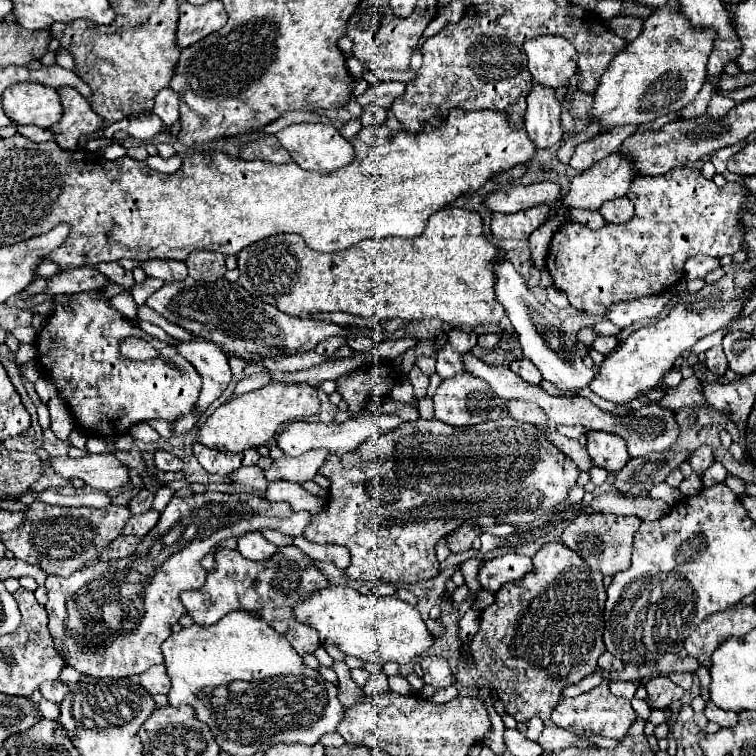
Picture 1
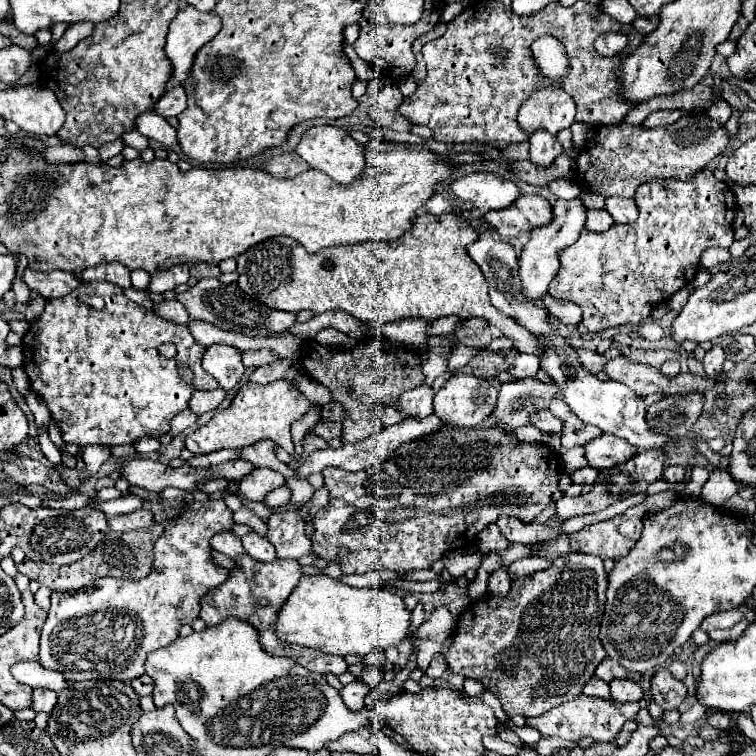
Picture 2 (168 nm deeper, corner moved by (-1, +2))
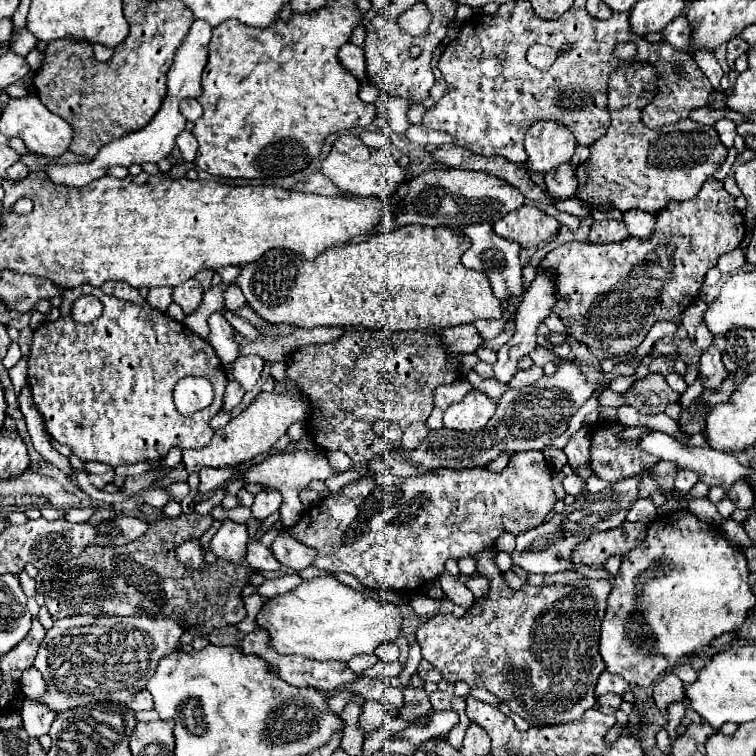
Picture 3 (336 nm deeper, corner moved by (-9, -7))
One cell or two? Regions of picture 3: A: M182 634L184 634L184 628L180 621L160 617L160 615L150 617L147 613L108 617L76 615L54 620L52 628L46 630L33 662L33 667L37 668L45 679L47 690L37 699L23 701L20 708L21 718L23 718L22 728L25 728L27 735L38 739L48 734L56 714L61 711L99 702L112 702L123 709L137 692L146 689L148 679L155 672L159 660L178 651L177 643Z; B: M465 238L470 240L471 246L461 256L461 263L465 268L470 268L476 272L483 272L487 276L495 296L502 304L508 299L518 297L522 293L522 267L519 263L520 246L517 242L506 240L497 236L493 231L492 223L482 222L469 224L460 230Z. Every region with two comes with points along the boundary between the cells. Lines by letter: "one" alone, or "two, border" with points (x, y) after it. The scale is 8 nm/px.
A: two, border (33, 701), (45, 704), (56, 713)
B: one

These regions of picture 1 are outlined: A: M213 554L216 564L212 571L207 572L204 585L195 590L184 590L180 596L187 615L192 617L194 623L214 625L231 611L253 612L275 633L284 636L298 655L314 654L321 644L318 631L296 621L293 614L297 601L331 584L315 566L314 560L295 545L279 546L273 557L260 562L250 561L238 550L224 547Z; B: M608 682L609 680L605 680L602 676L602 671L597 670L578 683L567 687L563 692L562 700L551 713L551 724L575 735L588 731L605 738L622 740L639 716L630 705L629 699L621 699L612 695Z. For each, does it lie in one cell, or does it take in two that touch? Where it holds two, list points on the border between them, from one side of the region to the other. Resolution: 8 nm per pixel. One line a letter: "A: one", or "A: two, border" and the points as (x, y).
A: one
B: two, border (605, 680), (588, 691), (573, 697), (563, 698)

